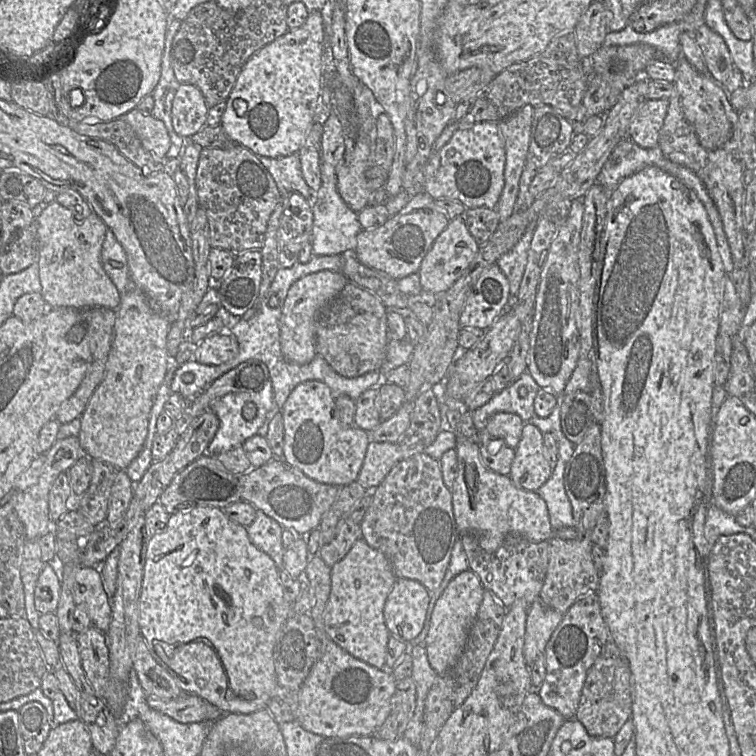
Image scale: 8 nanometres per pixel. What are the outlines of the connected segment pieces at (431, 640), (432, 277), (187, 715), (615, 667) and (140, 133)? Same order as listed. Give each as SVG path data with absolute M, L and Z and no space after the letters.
M467 569L453 577L437 599L424 647L429 664L438 675L445 673L462 653L467 642L469 629L481 604L482 596L481 581L473 571Z
M463 216L450 220L423 258L418 274L422 291L437 295L447 291L469 267L479 251L479 246L467 229Z
M182 692L178 697L173 699L147 696L146 701L151 709L181 723L215 721L223 714L214 704L189 692Z
M609 638L600 654L587 672L581 698L574 718L581 722L593 737L614 738L632 714L631 673L627 659Z
M134 108L120 118L134 130L143 147L157 161L164 161L170 148L170 136L165 124L153 115L144 114Z

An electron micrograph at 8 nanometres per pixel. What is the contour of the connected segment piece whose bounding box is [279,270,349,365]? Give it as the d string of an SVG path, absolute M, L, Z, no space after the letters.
M324 270L304 276L288 290L279 321L280 347L284 358L296 364L308 364L317 355L316 322L318 312L331 303L349 283L339 272Z

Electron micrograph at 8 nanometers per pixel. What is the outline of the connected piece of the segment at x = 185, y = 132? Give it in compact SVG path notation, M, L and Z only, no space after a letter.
M180 84L171 109L175 132L185 139L207 125L208 105L200 89L191 84Z

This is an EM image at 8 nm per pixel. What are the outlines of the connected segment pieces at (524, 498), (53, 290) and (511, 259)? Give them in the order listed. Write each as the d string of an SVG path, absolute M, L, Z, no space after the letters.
M447 398L446 405L447 405L447 426L444 426L443 429L449 429L449 430L457 433L457 440L456 440L456 445L455 445L455 450L457 453L457 475L456 475L455 481L452 485L452 488L450 490L451 490L451 494L452 494L453 515L454 515L455 523L456 523L456 526L458 529L458 534L459 533L460 534L473 534L477 538L480 547L483 550L485 550L486 552L496 551L499 548L499 546L501 545L503 539L507 535L510 535L510 534L519 535L521 537L526 538L527 540L529 540L531 542L549 541L551 538L553 538L552 528L551 528L551 524L549 521L549 514L548 514L548 510L547 510L545 501L537 494L537 492L527 491L527 490L517 487L512 482L512 480L510 479L510 477L508 475L497 474L494 471L492 471L491 469L489 469L488 467L486 467L481 460L480 445L477 442L475 442L474 440L469 440L468 438L463 437L460 433L458 433L458 423L460 421L460 418L466 411L469 410L467 408L466 404L464 403L464 401Z
M53 201L52 203L49 203L42 211L41 215L37 218L37 234L38 234L38 260L37 264L39 267L39 279L41 283L41 295L43 296L46 304L49 308L75 308L75 309L88 309L93 307L102 307L102 308L109 308L116 310L117 307L120 304L121 294L115 287L115 285L112 283L111 279L106 274L102 262L101 262L101 249L103 242L105 240L105 235L108 230L108 227L103 222L103 220L95 213L92 213L87 219L83 221L76 221L73 213L59 204L56 201Z
M531 223L514 247L503 254L496 262L509 281L510 296L507 306L512 306L512 299L519 290L534 229L535 223Z

